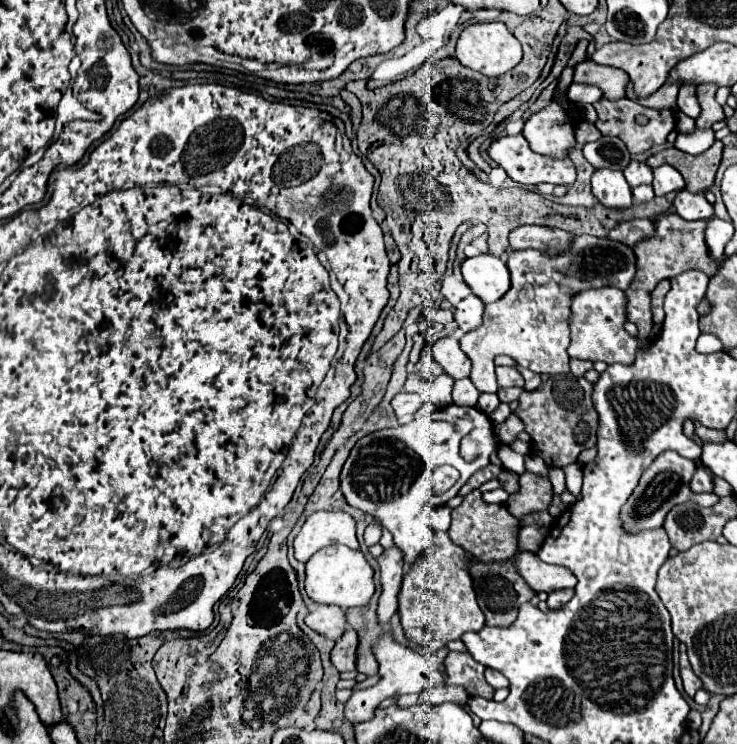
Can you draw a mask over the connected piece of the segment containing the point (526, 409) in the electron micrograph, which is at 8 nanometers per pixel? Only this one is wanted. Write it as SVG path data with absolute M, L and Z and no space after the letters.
M554 375L546 383L542 383L536 391L524 391L520 395L520 405L514 411L526 425L526 431L532 437L532 443L544 459L548 467L564 468L565 466L577 461L580 451L583 451L585 445L596 445L596 429L598 429L598 413L592 405L592 383L588 383L584 377L578 379L574 375Z

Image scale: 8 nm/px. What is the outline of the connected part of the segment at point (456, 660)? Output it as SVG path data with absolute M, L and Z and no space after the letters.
M448 653L446 661L446 683L448 685L460 685L468 691L470 697L480 695L486 699L492 699L494 687L484 679L484 669L482 663L478 663L472 655L468 653Z

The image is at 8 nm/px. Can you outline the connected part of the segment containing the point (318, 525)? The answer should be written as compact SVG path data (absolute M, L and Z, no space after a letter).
M316 511L302 525L294 539L294 555L306 563L316 551L328 545L346 545L358 549L356 521L344 511Z

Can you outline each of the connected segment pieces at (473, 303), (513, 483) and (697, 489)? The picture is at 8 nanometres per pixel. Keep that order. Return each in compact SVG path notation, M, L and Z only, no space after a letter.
M468 295L456 305L454 319L458 321L464 333L478 329L478 325L482 325L482 317L484 317L484 303L478 301L476 295Z
M504 471L504 473L500 473L500 481L504 483L504 489L506 489L508 493L518 491L518 477L518 474L512 473L512 471Z
M698 467L694 477L692 477L692 483L690 487L694 489L694 493L704 493L704 491L712 491L714 489L714 479L712 479L712 473L706 471L704 467Z

